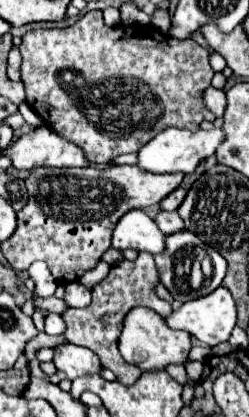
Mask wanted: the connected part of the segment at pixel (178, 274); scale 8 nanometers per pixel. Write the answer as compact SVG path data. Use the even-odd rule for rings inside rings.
M182 230L182 232L176 232L176 234L170 234L166 238L166 248L162 254L156 254L154 256L156 260L156 268L158 268L158 274L160 274L160 282L168 288L168 292L174 296L174 300L180 300L180 302L188 302L188 300L196 300L200 296L206 296L210 292L214 292L224 274L226 274L226 260L210 246L206 246L202 240L198 240L192 232L188 230ZM196 258L208 258L210 264L212 264L212 270L204 270L204 266L200 264L198 270L194 270L194 264L196 264Z

